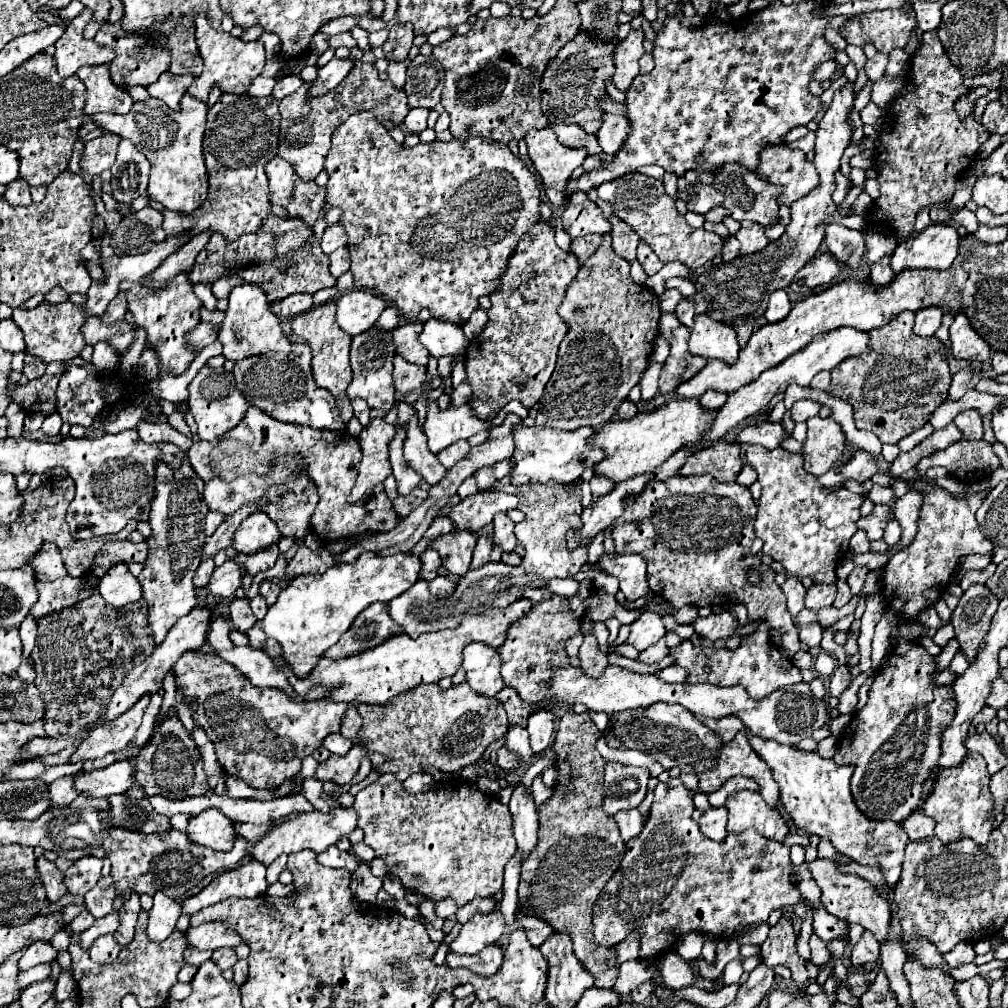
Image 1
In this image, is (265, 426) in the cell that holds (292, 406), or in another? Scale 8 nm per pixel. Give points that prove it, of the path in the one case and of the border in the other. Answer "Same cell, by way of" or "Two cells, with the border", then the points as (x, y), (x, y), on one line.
Two cells, with the border (251, 407), (260, 408), (262, 412), (280, 422), (309, 426), (318, 430), (347, 432)

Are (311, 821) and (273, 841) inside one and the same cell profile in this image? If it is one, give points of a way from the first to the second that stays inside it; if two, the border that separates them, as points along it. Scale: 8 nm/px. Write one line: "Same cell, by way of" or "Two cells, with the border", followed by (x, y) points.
Same cell, by way of (291, 830)

